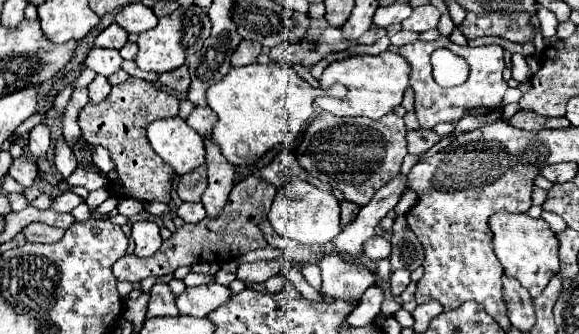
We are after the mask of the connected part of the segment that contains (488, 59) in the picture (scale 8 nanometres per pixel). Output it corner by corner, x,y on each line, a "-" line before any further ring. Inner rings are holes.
439,38
435,42
417,40
413,44
401,46
401,56
407,58
409,64
411,64
409,84
415,90
415,114
419,118
421,128
433,128
439,122
457,122
465,114
465,110
473,108
473,106
495,106
497,102
501,102
505,90
509,88
507,82
503,80
503,70
505,70
503,48
497,46
497,44
471,48
471,46
457,46
449,38
-
435,48
449,48
451,52
455,52
457,56
467,60
469,78
467,78
465,84
461,84
457,88
443,88
433,80
433,76
431,76
431,60
429,58
435,52

